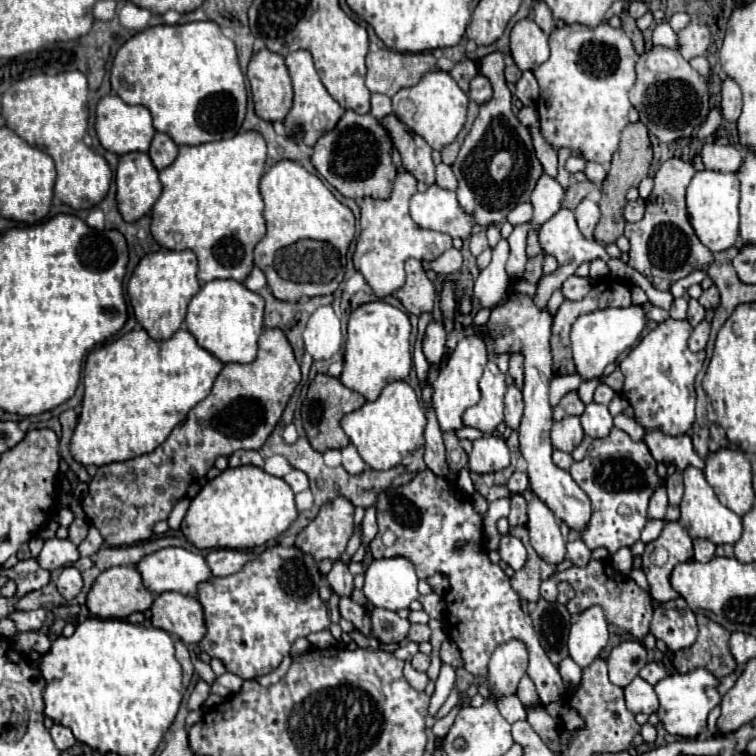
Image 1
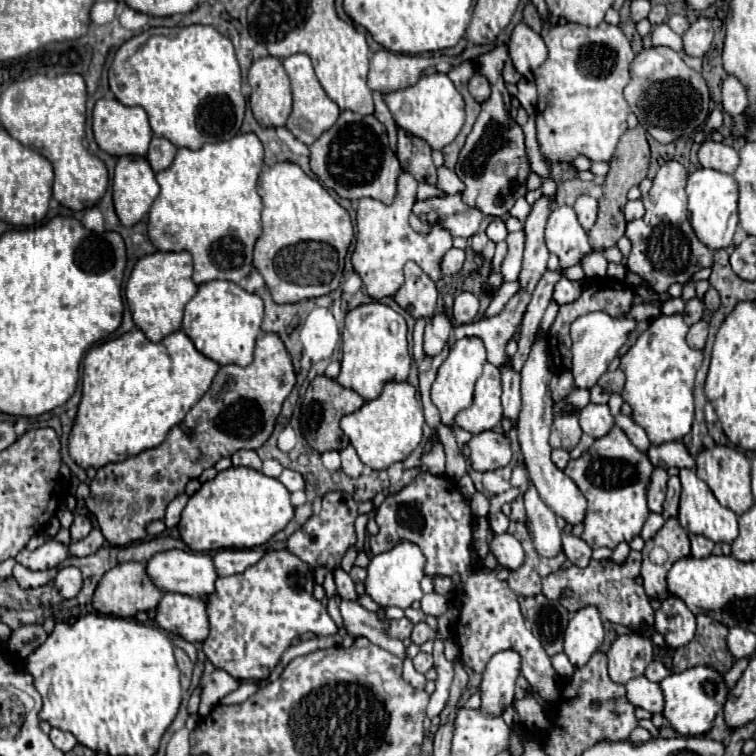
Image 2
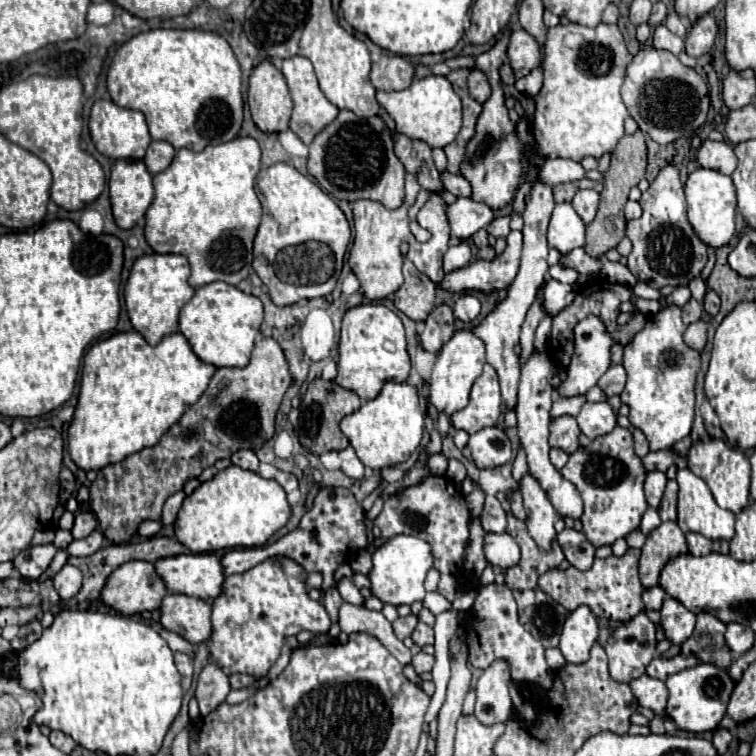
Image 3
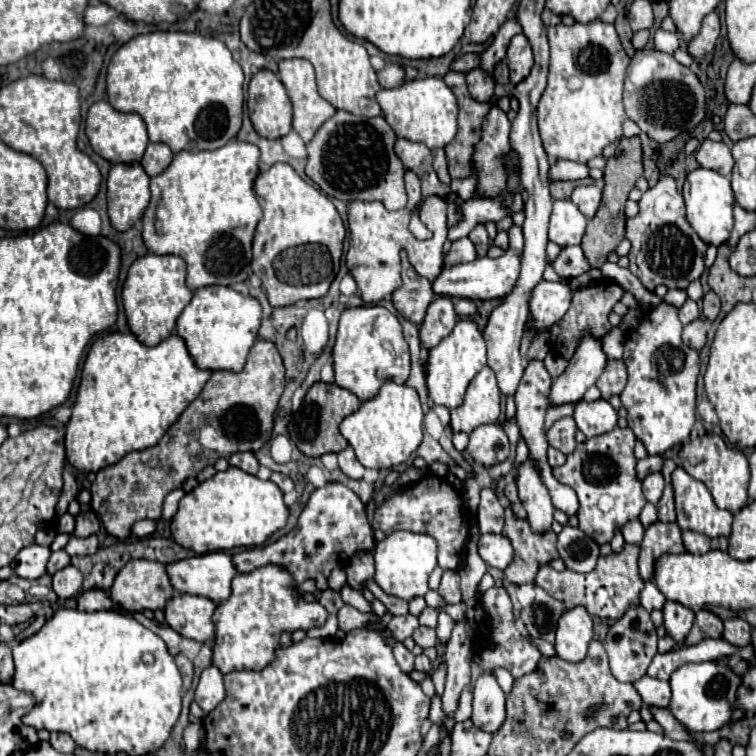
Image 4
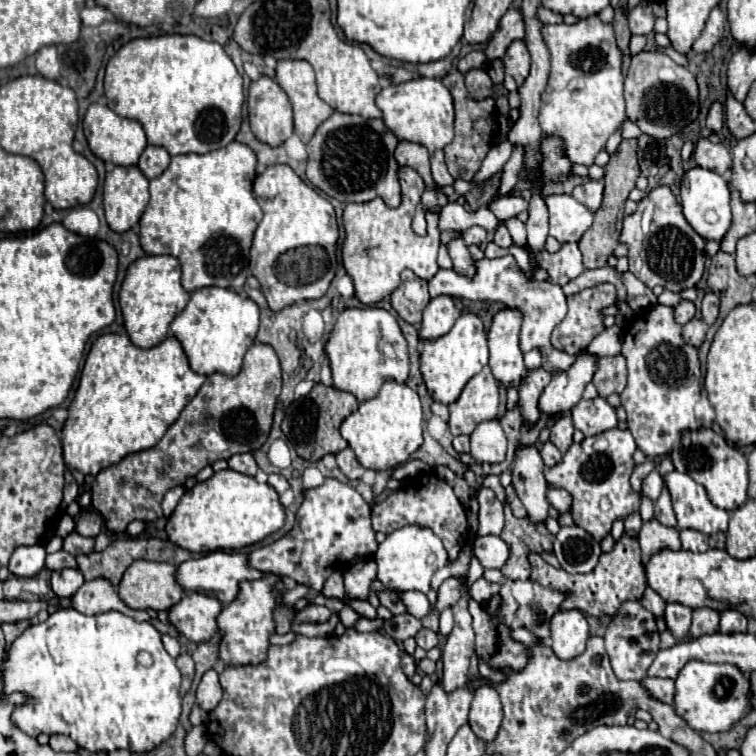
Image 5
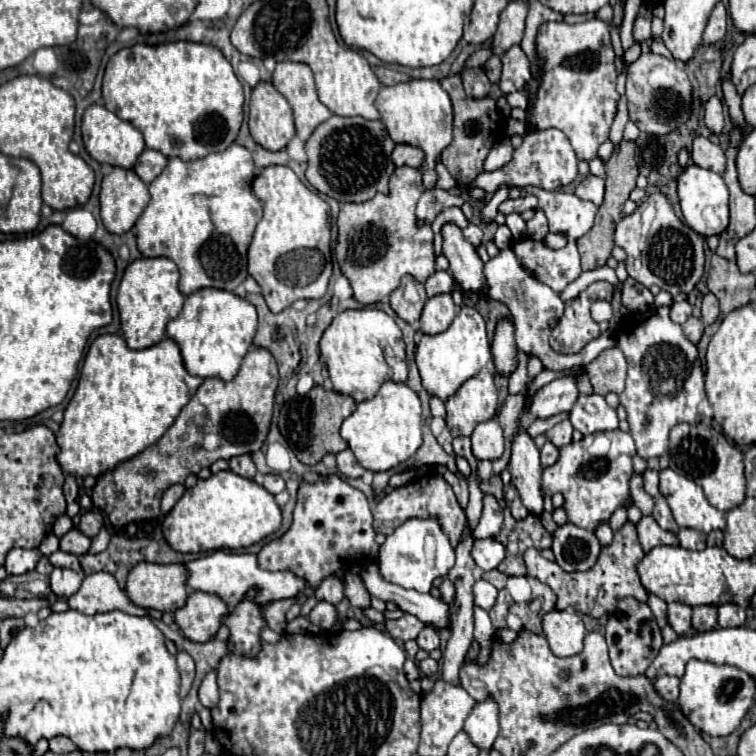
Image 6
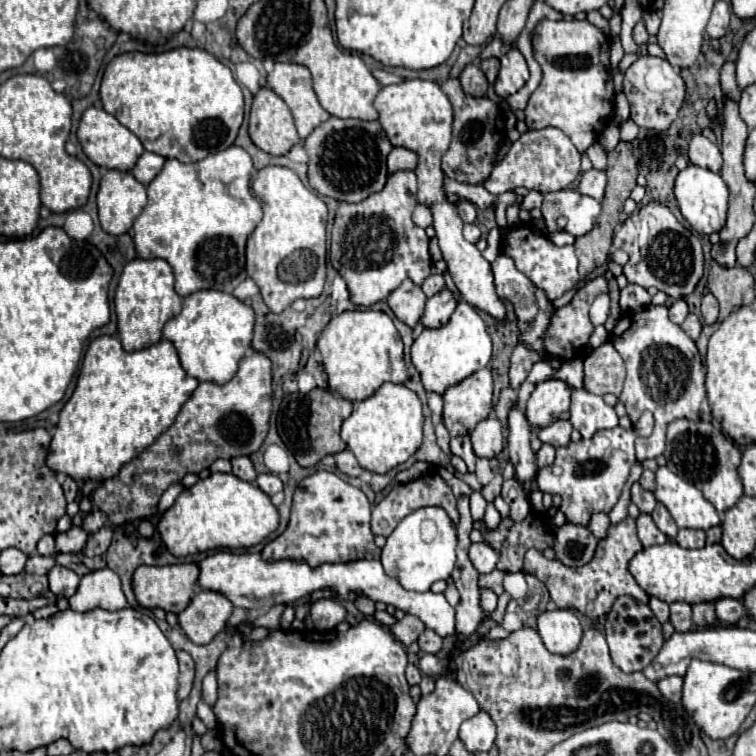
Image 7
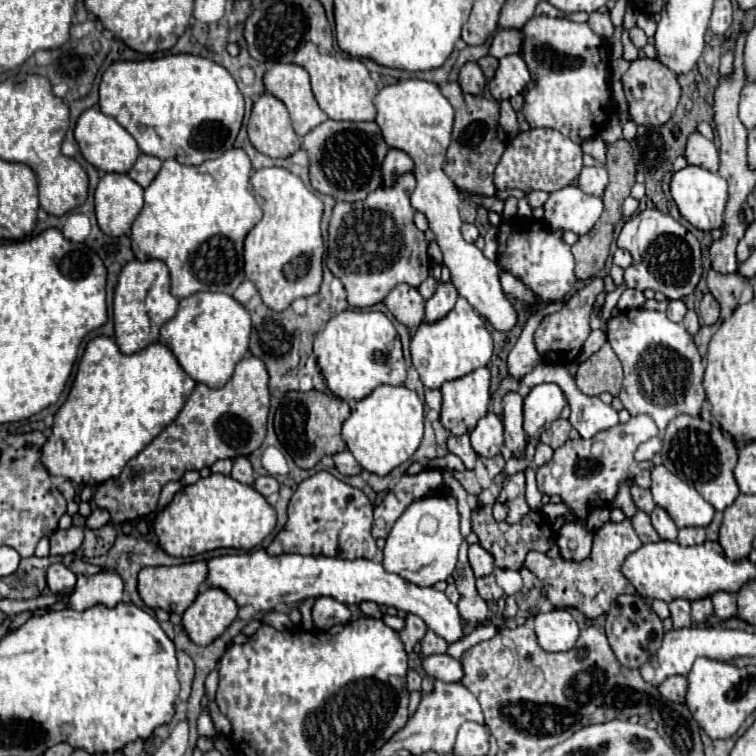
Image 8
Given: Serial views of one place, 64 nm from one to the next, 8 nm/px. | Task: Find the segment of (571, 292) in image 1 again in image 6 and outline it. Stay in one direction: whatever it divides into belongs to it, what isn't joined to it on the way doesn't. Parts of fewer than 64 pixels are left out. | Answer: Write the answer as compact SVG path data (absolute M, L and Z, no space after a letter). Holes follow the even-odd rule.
M500 252L496 258L490 258L484 264L484 280L486 280L486 286L488 286L488 298L504 302L508 306L512 318L514 318L518 350L522 350L526 354L538 356L542 360L542 364L544 364L546 370L560 372L560 370L568 370L568 368L572 368L576 364L586 366L594 358L598 358L604 350L614 348L618 344L616 338L614 338L614 334L612 334L612 330L606 330L606 332L602 332L598 338L594 338L582 350L582 356L566 356L566 354L554 352L552 346L548 344L548 338L550 338L550 332L556 326L558 318L564 314L564 302L562 302L560 294L554 292L550 286L546 286L544 282L534 280L534 278L528 276L524 272L524 268L520 266L518 258L514 256L514 252ZM436 272L436 274L432 274L424 286L426 286L428 296L450 294L450 292L460 288L460 284L454 280L454 276L450 272Z

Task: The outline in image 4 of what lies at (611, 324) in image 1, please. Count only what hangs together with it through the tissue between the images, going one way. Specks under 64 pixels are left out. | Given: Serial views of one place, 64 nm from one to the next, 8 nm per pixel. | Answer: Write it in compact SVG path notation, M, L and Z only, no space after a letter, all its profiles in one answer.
M594 336L580 338L580 344L568 362L568 368L558 376L550 388L550 404L580 402L584 392L594 386L598 376L606 368L606 354L602 350L602 340Z

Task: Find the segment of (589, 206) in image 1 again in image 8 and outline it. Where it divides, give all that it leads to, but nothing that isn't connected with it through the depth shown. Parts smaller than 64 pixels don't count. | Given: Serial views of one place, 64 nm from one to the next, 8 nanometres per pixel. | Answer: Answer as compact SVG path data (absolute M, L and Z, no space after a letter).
M604 166L582 168L582 172L578 176L580 190L586 194L592 194L592 196L602 196L606 184L608 184L608 174L606 174Z

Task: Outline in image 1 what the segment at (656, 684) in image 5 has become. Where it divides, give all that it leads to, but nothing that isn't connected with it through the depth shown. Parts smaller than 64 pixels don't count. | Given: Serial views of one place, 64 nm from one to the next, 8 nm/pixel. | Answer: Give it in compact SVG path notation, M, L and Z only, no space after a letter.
M636 676L624 688L624 698L626 698L626 708L634 714L638 714L638 712L652 714L658 710L658 698L654 698L654 688L640 676Z

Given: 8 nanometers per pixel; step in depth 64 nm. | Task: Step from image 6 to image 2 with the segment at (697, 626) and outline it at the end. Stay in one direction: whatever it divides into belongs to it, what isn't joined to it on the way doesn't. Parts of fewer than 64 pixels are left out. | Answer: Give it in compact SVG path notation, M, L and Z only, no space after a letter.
M698 614L698 628L694 640L674 652L674 672L684 672L692 666L710 666L720 674L726 674L734 656L726 646L728 628L706 614Z

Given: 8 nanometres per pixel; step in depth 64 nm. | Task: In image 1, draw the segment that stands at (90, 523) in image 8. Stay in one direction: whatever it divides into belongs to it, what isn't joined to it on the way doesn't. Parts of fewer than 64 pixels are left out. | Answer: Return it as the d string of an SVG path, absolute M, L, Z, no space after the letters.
M74 518L72 524L68 526L68 538L74 542L74 544L80 544L88 534L88 522L84 518Z

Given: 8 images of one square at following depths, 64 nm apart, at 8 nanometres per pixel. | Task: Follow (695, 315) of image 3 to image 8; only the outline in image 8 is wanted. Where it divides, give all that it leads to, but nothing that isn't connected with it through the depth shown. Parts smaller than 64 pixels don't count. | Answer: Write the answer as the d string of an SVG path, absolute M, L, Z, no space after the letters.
M672 300L672 302L668 304L666 314L668 314L668 318L670 318L672 322L682 322L686 310L688 310L688 308L686 308L686 304L684 304L682 300Z

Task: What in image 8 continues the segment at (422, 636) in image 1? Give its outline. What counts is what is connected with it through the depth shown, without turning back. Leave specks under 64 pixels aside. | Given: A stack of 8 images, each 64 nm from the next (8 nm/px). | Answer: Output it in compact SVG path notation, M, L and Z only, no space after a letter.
M428 630L420 640L420 646L422 646L422 654L430 656L430 654L444 654L448 648L448 642L444 638L438 638L432 630Z

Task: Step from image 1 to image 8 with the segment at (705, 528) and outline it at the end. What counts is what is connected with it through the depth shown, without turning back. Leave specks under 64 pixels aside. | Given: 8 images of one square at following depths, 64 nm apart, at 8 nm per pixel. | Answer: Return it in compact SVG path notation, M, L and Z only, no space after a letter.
M666 466L652 470L652 496L662 506L678 528L686 526L708 526L714 518L714 508L708 504L694 486L688 486Z

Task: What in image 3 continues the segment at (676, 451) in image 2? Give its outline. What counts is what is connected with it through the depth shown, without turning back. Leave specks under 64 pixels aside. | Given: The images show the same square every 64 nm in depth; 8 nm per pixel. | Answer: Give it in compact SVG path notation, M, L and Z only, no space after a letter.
M668 448L668 450L656 450L656 452L648 452L644 458L644 466L648 472L652 470L668 470L670 464L674 464L674 460L678 460L682 464L682 468L686 466L686 458L678 456L674 452L674 448Z

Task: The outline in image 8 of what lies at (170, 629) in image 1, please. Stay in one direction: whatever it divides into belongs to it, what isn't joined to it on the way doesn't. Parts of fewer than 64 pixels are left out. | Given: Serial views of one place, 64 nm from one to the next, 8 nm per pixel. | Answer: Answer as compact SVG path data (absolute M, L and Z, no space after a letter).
M210 586L182 614L182 626L194 644L208 646L234 622L236 614L236 602L224 590Z

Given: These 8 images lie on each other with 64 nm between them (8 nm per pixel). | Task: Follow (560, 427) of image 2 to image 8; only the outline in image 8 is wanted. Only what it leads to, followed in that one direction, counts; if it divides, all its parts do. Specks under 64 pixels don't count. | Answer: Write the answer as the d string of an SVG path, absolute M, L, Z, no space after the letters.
M558 418L556 422L552 422L552 426L540 436L540 442L544 442L544 444L548 444L548 446L552 446L554 450L556 448L560 448L566 440L568 440L568 432L570 432L570 422L568 420L562 420L562 418Z

